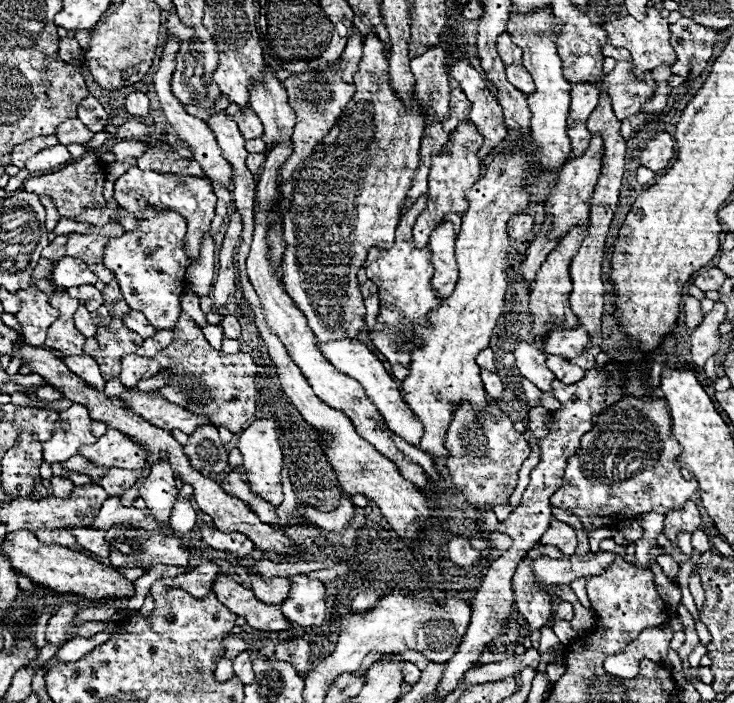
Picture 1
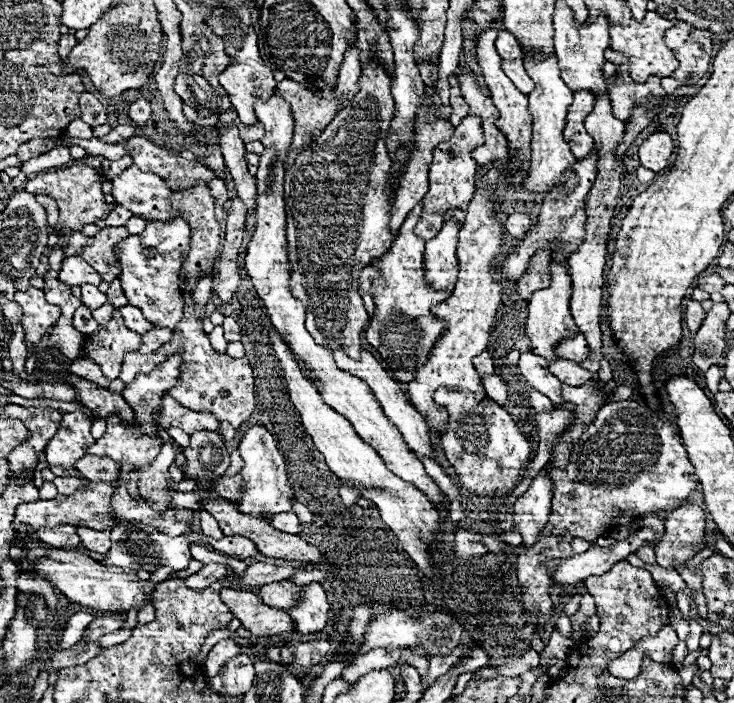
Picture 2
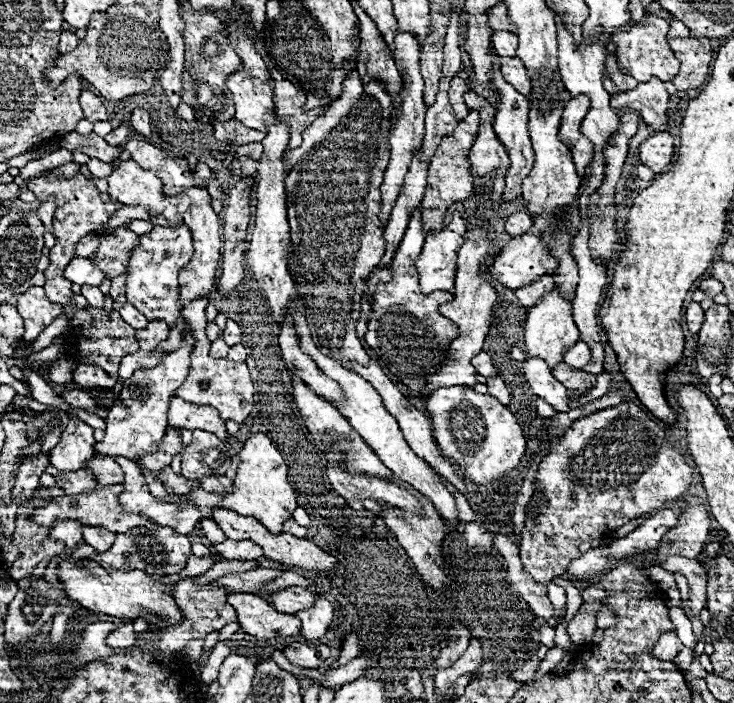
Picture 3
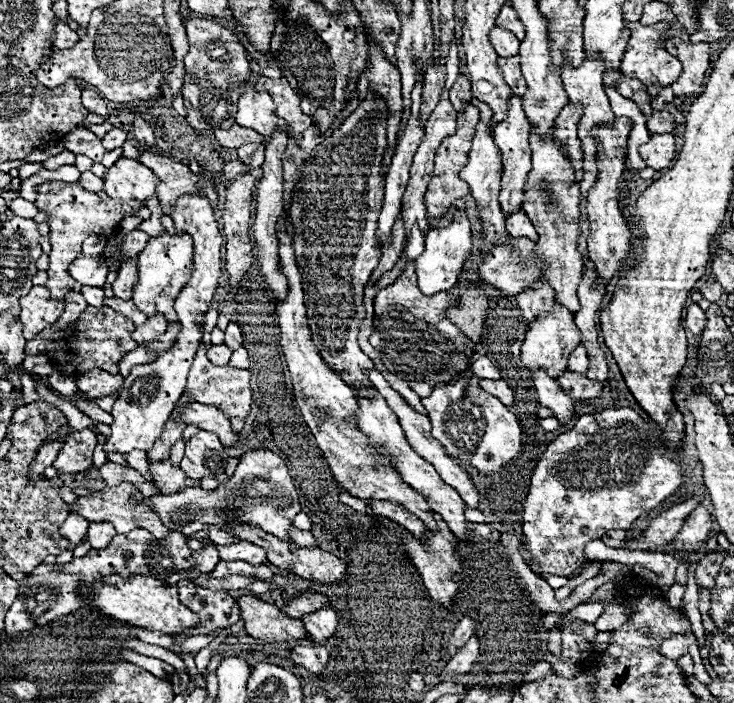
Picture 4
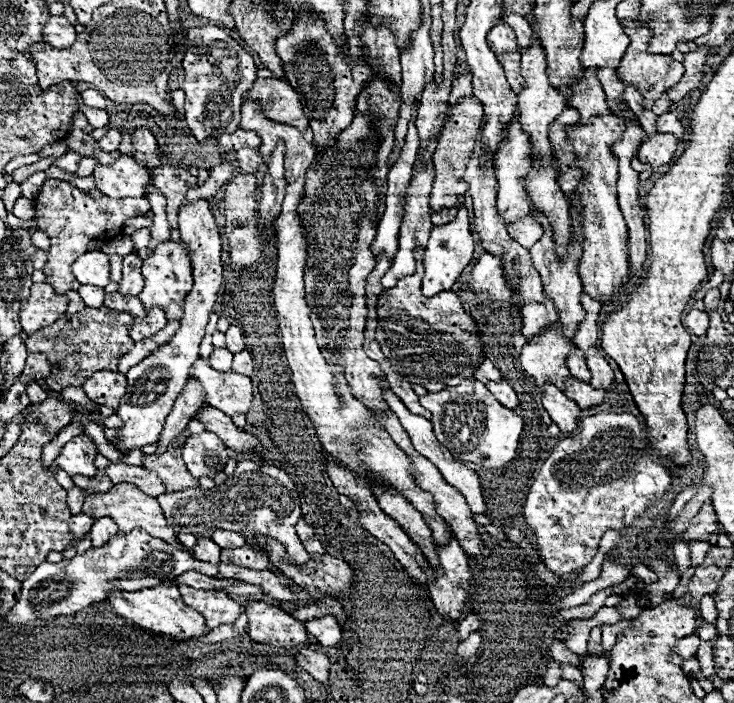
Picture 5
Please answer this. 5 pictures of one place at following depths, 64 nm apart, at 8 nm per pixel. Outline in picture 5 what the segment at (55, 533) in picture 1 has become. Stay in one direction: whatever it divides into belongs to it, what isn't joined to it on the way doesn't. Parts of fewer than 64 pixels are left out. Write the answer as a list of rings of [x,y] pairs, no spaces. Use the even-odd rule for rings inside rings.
[[[86,514],[72,516],[72,518],[70,518],[70,530],[72,530],[72,534],[74,534],[74,538],[76,538],[76,540],[80,540],[80,538],[84,538],[84,536],[86,536],[86,532],[90,530],[88,526],[90,526],[90,524],[86,522]]]

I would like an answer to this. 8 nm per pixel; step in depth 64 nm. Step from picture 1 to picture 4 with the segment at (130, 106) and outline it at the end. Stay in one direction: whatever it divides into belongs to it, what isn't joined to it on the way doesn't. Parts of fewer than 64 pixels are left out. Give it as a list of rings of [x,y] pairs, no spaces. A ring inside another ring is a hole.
[[[136,120],[132,126],[132,136],[136,142],[142,142],[144,148],[154,148],[154,134],[152,128],[144,120]]]

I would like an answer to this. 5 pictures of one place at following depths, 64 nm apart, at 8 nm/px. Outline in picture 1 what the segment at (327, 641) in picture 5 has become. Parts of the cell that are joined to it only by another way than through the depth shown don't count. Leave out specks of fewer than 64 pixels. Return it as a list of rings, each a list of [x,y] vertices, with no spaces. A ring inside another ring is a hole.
[[[296,574],[290,578],[290,584],[290,598],[280,606],[284,616],[300,628],[320,628],[326,616],[322,582]]]

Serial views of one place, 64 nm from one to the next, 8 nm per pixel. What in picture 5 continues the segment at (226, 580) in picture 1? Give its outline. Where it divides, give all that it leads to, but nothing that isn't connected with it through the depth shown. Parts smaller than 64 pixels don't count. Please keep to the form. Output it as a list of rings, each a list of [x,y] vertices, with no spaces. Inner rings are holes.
[[[250,600],[246,606],[248,634],[254,642],[278,648],[294,648],[300,644],[316,644],[302,622],[266,602]]]

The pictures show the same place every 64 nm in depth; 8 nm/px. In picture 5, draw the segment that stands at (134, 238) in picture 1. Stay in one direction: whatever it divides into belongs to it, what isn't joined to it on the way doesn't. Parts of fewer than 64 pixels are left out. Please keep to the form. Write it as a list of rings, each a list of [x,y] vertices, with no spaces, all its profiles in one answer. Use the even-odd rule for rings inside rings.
[[[160,242],[154,250],[154,254],[142,262],[142,274],[144,274],[144,290],[138,294],[138,298],[144,302],[146,310],[160,306],[168,320],[180,320],[184,312],[180,312],[180,304],[184,304],[184,296],[192,290],[192,268],[188,262],[188,252],[184,244],[176,242]]]

